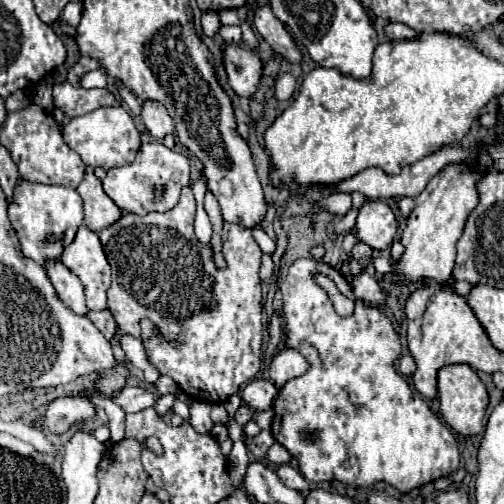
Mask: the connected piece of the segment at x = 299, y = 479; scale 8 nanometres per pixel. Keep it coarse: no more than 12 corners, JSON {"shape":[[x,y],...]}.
{"shape":[[288,464],[278,466],[276,474],[288,488],[302,494],[310,490],[298,470]]}

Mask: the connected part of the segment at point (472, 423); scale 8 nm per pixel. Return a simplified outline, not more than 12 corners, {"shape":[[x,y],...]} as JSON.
{"shape":[[468,364],[438,372],[440,412],[458,434],[484,430],[488,392]]}

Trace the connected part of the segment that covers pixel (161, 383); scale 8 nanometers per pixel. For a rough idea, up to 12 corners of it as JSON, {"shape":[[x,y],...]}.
{"shape":[[160,376],[155,387],[161,395],[182,392],[174,380]]}

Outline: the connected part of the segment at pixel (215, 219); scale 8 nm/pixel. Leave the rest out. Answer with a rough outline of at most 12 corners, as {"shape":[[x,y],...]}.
{"shape":[[207,190],[204,208],[212,224],[214,260],[224,268],[221,231],[223,218],[214,195]]}

